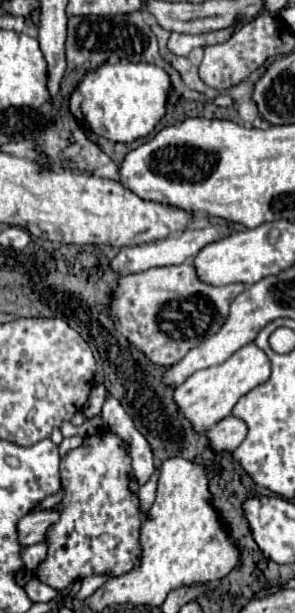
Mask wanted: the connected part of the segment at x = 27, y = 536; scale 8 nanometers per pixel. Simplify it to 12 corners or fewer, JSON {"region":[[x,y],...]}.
{"region":[[56,509],[28,513],[18,523],[24,547],[46,539],[60,519]]}

